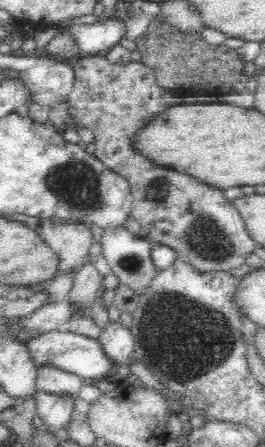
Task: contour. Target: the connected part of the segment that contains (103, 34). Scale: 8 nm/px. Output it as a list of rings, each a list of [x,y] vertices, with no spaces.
[[[123,17],[106,18],[91,26],[71,25],[68,27],[68,32],[75,35],[82,49],[80,56],[107,52],[111,47],[118,45],[121,39],[126,38],[127,31],[127,23]]]

